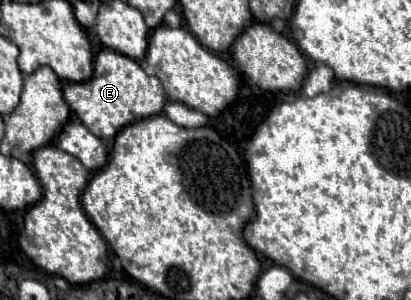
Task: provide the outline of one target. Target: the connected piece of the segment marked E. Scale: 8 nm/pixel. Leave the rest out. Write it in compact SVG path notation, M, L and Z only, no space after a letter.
M107 48L97 54L93 78L89 82L65 84L63 94L71 110L99 138L113 138L129 122L161 114L165 102L163 84L159 78L147 76L133 58Z

